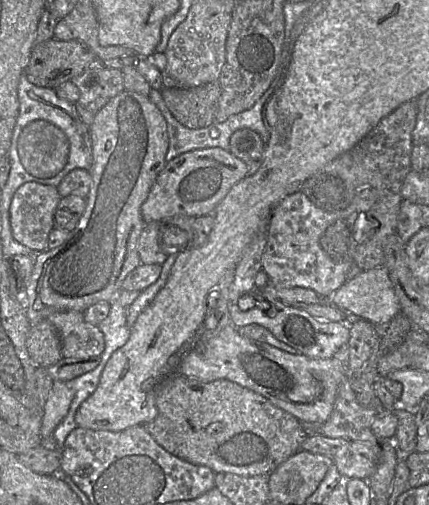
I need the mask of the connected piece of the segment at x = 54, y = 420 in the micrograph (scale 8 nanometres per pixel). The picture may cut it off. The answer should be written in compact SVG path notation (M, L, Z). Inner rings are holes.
M53 380L53 387L44 406L44 415L41 423L41 437L53 438L53 432L58 424L67 415L74 398L74 391L65 382Z

